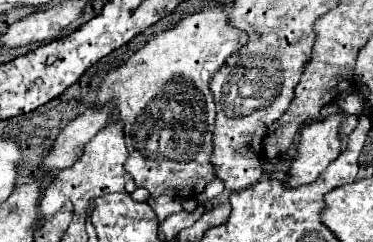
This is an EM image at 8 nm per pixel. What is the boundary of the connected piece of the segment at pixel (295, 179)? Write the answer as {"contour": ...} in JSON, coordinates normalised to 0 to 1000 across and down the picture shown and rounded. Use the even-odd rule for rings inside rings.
{"contour":[[[890,467],[858,500],[820,517],[804,550],[799,640],[772,707],[777,773],[836,756],[858,715],[912,640],[912,541],[906,517],[928,492],[928,467]]]}

